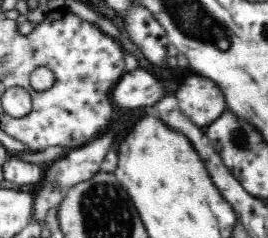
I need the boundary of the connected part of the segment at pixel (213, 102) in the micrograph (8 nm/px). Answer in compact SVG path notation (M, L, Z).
M190 72L174 95L179 101L181 113L199 129L211 125L227 109L225 97L217 85Z

